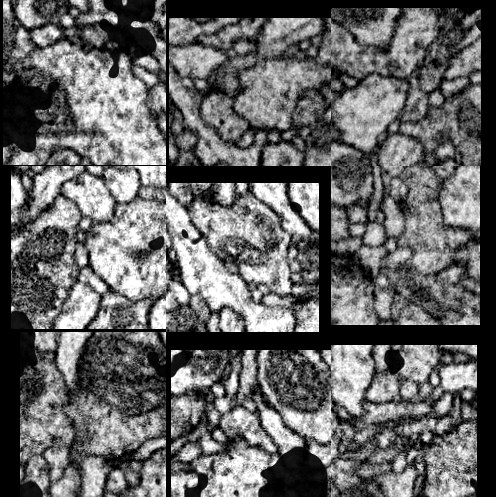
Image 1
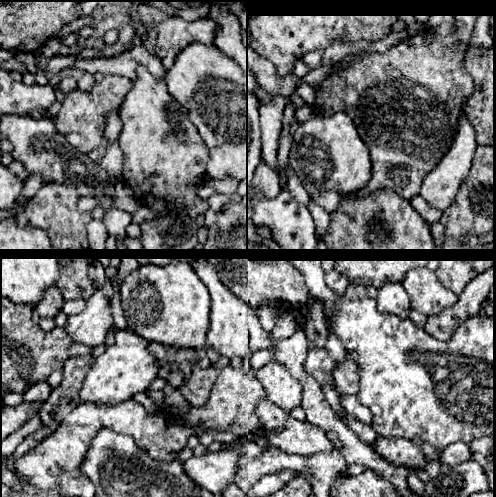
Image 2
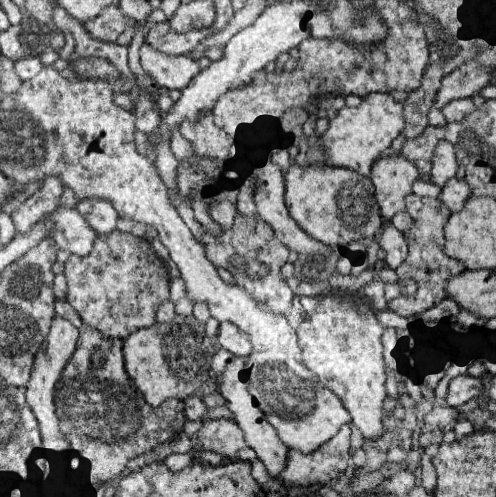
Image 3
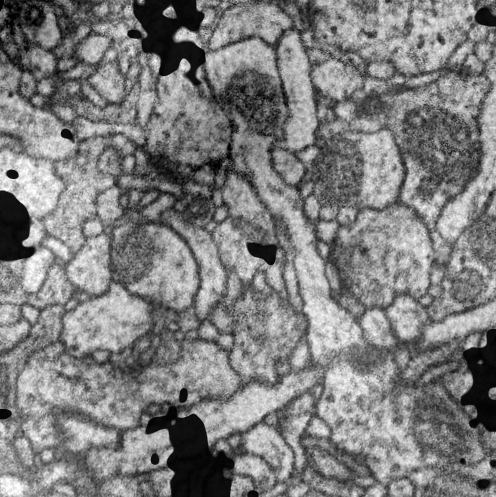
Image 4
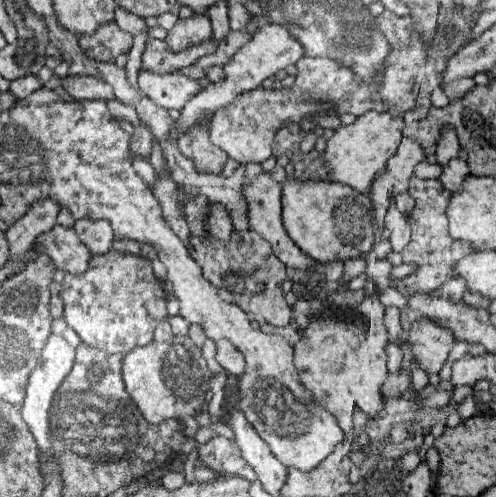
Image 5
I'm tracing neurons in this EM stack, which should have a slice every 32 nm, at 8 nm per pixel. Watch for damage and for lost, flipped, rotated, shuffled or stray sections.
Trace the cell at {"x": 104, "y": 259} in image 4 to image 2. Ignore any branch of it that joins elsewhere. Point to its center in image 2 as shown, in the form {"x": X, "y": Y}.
{"x": 89, "y": 328}

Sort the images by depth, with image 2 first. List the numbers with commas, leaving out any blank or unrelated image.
2, 1, 5, 3, 4

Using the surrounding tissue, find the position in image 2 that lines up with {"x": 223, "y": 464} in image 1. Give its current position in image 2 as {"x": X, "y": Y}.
{"x": 298, "y": 41}

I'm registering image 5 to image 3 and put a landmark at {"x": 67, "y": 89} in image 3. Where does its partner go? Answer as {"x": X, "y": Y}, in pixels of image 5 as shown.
{"x": 64, "y": 107}

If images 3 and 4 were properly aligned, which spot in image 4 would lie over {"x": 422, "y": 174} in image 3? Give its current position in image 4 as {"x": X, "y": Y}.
{"x": 59, "y": 265}

